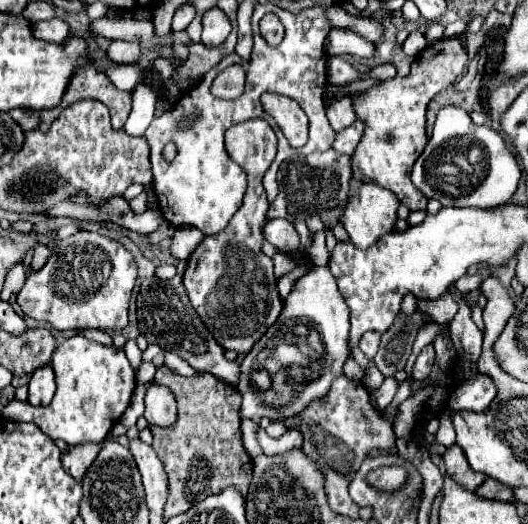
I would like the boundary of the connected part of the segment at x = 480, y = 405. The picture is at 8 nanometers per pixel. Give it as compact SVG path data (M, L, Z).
M476 374L468 378L456 392L452 394L452 400L448 400L448 406L454 412L462 410L472 410L472 412L482 412L488 408L488 404L496 396L496 386L492 384L492 378L486 374Z

